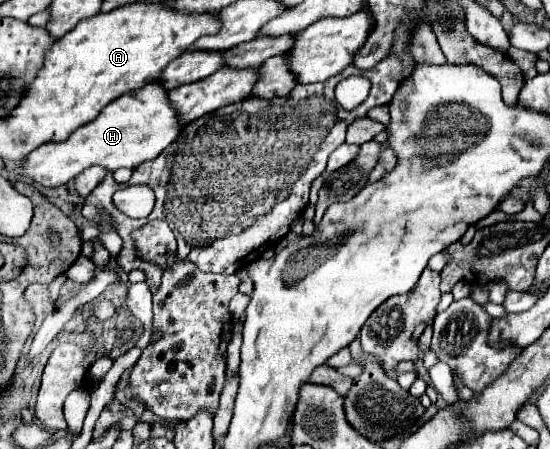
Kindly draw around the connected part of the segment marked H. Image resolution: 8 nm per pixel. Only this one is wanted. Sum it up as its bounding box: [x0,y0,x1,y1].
[16,81,182,187]

